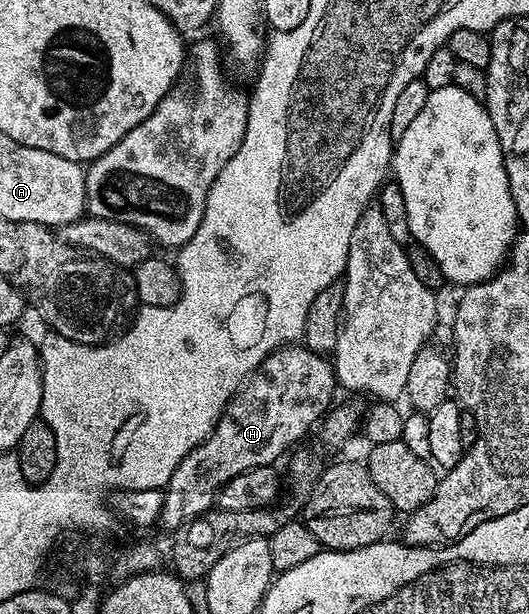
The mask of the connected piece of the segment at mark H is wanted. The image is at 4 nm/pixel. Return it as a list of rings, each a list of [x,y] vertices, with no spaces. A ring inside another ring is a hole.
[[[302,343],[284,345],[277,353],[269,353],[264,363],[260,363],[260,367],[246,378],[242,388],[226,404],[222,418],[218,420],[206,442],[197,445],[188,455],[184,455],[180,467],[172,471],[172,479],[164,490],[160,525],[170,529],[169,531],[189,526],[203,513],[211,512],[215,508],[218,490],[224,483],[228,483],[228,479],[244,475],[244,471],[252,471],[261,465],[274,465],[277,457],[285,449],[293,450],[301,442],[298,440],[326,416],[335,400],[334,389],[336,390],[336,378],[329,356],[313,353]]]

